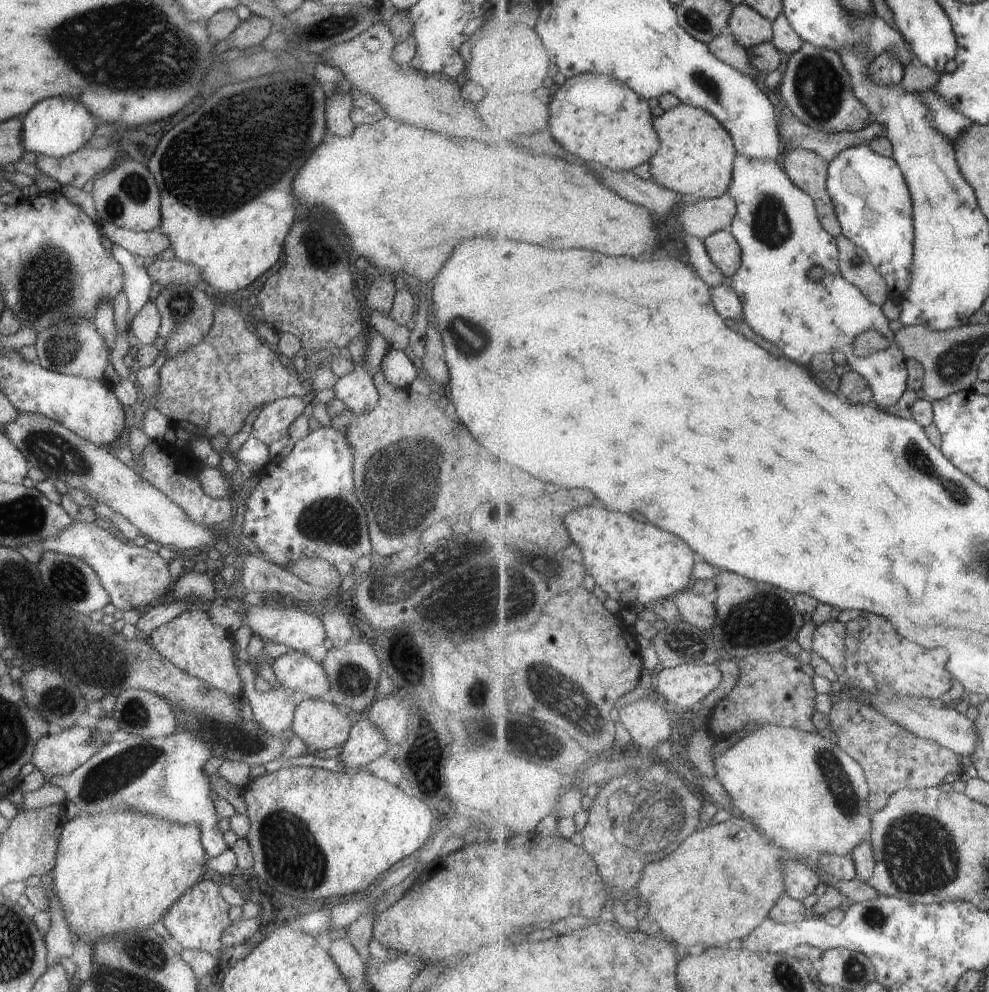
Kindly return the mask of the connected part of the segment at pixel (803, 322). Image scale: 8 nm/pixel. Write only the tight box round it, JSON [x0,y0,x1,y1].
[729,151,909,408]

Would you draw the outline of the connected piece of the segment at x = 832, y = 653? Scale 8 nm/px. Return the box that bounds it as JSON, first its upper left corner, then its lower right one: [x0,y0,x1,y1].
[813,620,847,674]

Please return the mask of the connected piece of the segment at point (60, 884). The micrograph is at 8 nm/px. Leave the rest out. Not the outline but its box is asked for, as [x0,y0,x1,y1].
[50,811,206,947]

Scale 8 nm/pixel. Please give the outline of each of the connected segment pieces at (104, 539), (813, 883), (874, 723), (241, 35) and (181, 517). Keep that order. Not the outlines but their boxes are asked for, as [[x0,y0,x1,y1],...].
[[31,521,172,610],[784,861,822,900],[827,694,963,813],[228,14,273,52],[1,412,220,550]]

